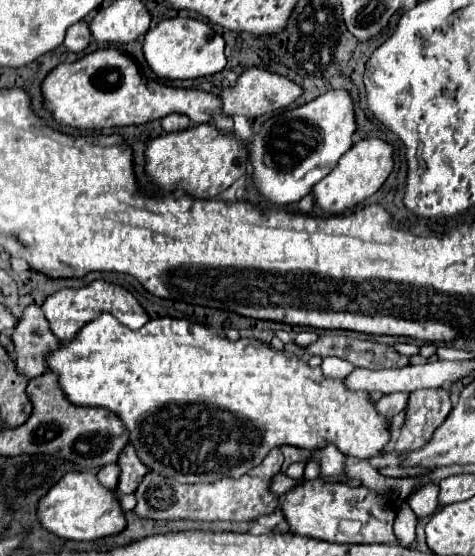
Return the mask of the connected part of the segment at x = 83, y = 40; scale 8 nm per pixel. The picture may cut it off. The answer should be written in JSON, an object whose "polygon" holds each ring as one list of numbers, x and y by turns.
{"polygon":[[75,22,73,26,67,28,67,36,65,36,65,46,67,50,71,52,81,52,89,46,89,40,91,40,91,32,89,32,89,26,87,22]]}

